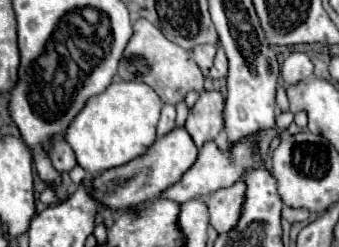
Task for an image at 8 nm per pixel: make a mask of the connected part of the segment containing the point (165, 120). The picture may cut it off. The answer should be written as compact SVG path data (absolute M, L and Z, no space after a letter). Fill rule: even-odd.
M164 105L162 115L160 115L160 123L158 123L158 135L166 135L168 131L172 131L176 127L174 121L176 121L174 105Z

